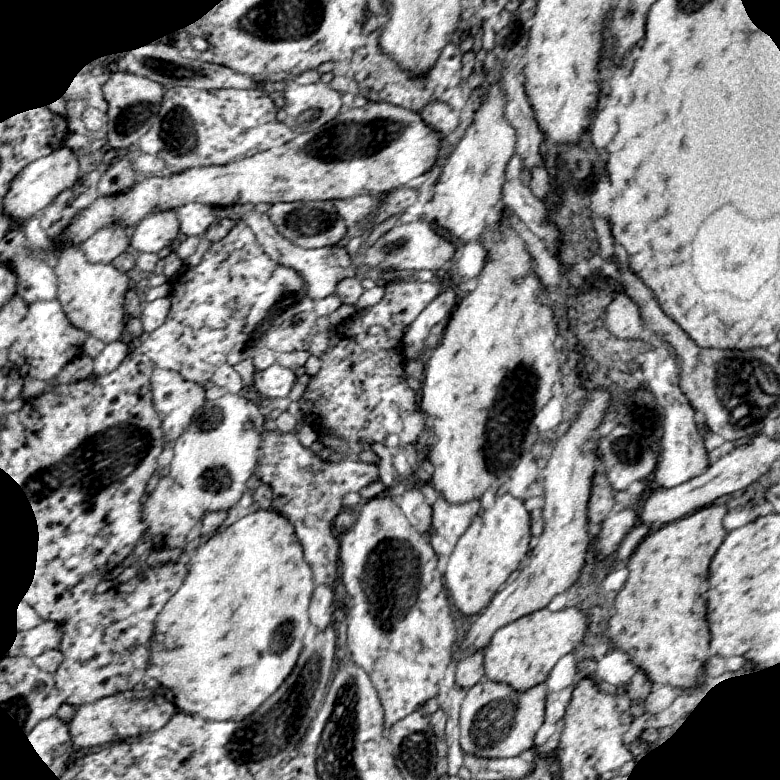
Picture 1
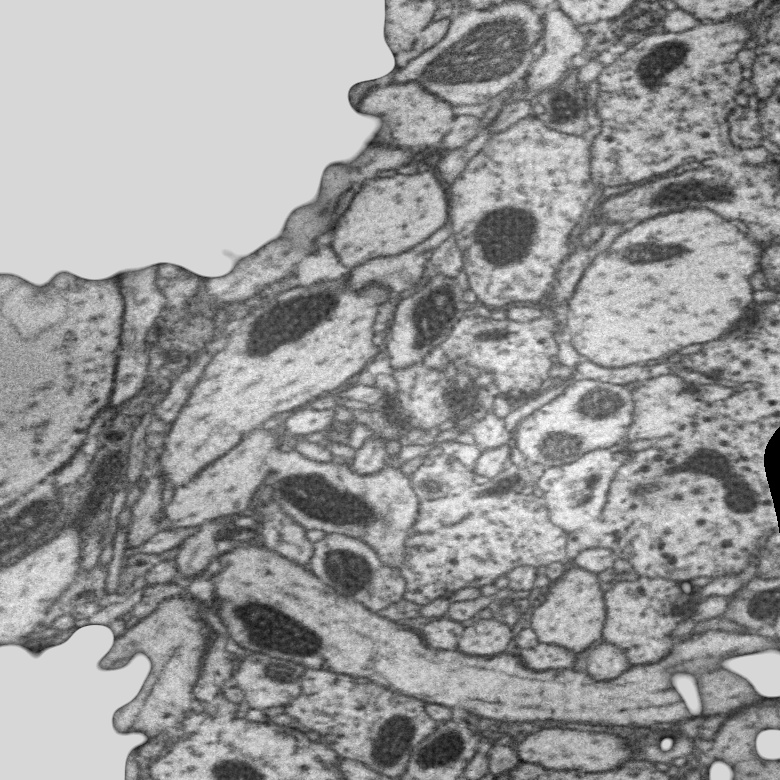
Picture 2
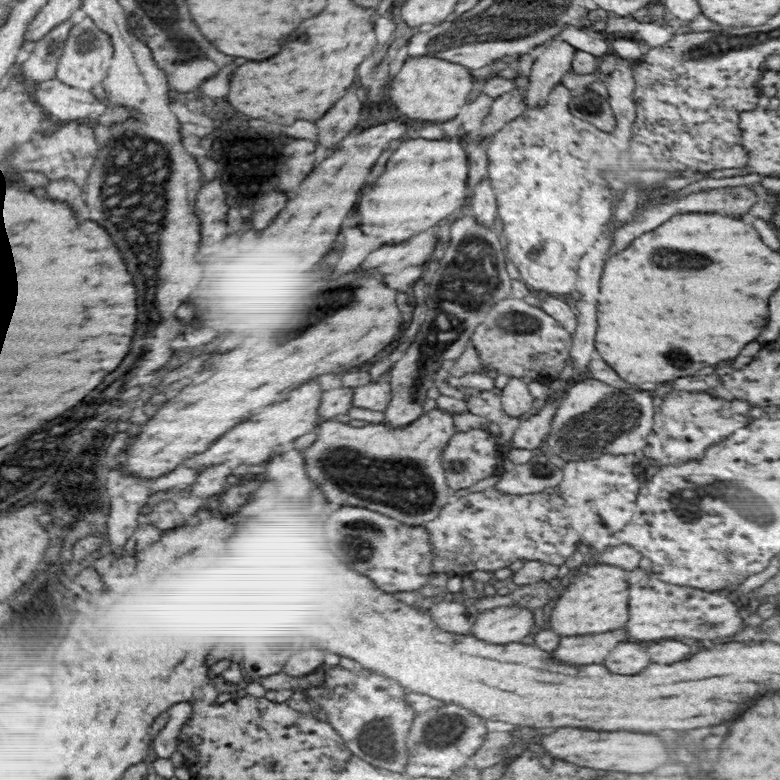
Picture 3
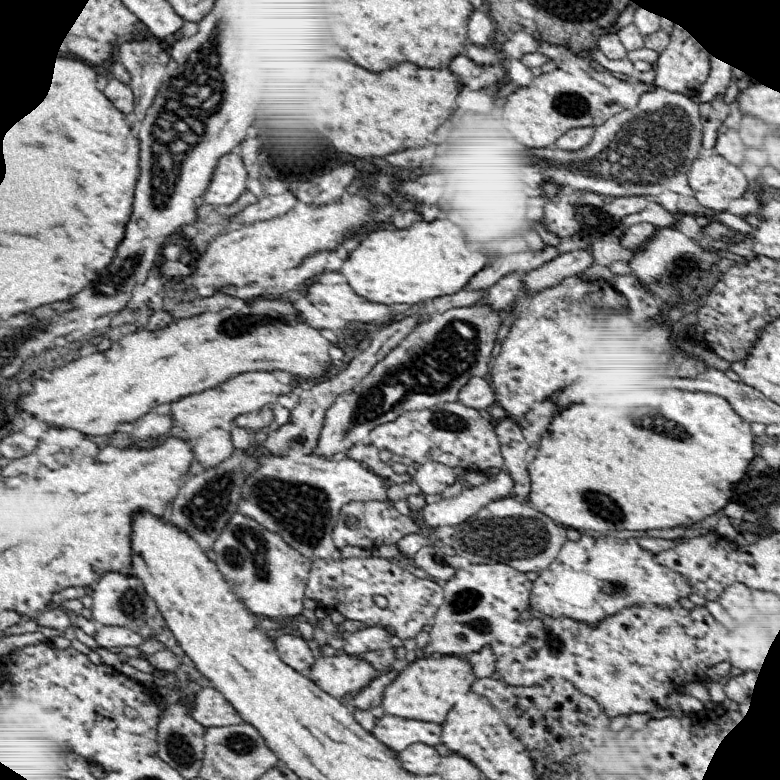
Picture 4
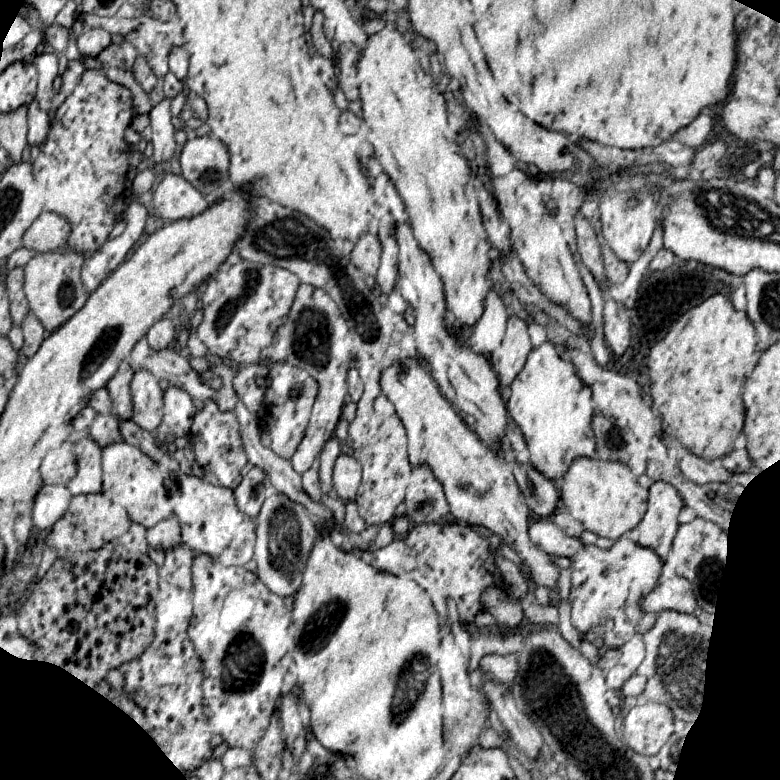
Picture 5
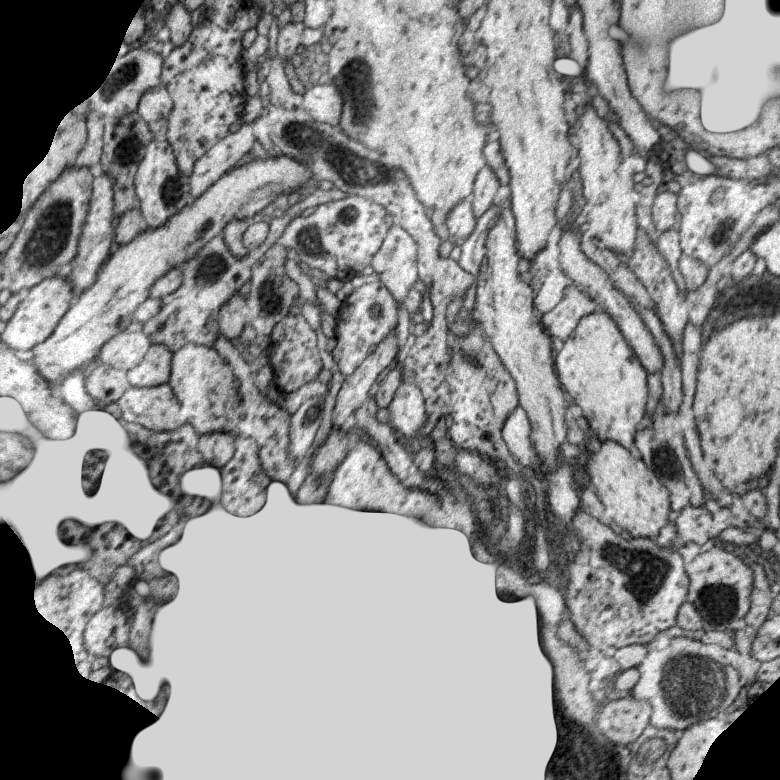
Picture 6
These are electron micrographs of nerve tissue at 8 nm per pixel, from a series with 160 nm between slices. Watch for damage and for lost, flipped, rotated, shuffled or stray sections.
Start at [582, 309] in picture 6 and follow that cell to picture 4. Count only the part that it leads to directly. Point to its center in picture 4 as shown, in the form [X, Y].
[338, 301]

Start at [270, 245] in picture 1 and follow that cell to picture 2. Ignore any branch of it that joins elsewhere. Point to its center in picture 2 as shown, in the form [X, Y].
[382, 509]

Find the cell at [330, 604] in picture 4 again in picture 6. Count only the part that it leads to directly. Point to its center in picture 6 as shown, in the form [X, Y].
[292, 348]

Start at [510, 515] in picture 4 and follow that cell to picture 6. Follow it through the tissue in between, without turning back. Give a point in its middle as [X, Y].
[311, 493]

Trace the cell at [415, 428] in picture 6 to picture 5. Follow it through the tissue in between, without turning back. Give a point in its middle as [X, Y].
[346, 478]

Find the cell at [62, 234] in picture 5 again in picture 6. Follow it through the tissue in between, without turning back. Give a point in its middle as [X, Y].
[157, 102]

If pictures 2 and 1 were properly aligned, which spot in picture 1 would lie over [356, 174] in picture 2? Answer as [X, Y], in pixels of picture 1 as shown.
[548, 557]

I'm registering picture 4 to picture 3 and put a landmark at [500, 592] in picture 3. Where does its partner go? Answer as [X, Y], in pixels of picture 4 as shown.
[340, 649]

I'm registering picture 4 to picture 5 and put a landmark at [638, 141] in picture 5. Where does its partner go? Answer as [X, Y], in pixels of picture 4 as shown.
[123, 161]

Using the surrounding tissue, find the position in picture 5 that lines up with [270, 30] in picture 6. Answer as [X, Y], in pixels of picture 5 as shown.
[138, 107]

